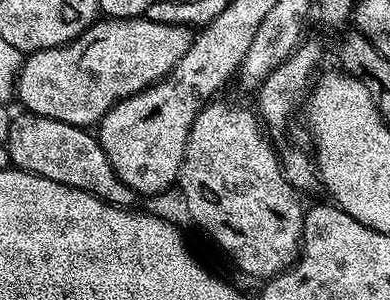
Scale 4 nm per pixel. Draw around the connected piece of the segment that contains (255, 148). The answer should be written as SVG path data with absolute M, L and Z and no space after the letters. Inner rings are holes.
M210 101L202 107L191 125L191 133L187 133L187 149L183 157L181 178L179 180L181 195L185 198L185 207L189 210L190 217L229 254L230 261L233 262L243 274L250 275L251 278L258 279L258 281L274 279L279 273L286 271L288 267L294 266L299 258L299 252L301 250L301 230L303 229L303 221L305 220L305 211L300 203L302 200L299 198L299 192L295 189L291 189L291 185L287 185L287 177L283 177L283 169L281 168L279 157L273 148L273 142L270 141L256 110L249 108L248 111L247 108L240 107L237 103L217 102L221 101Z

